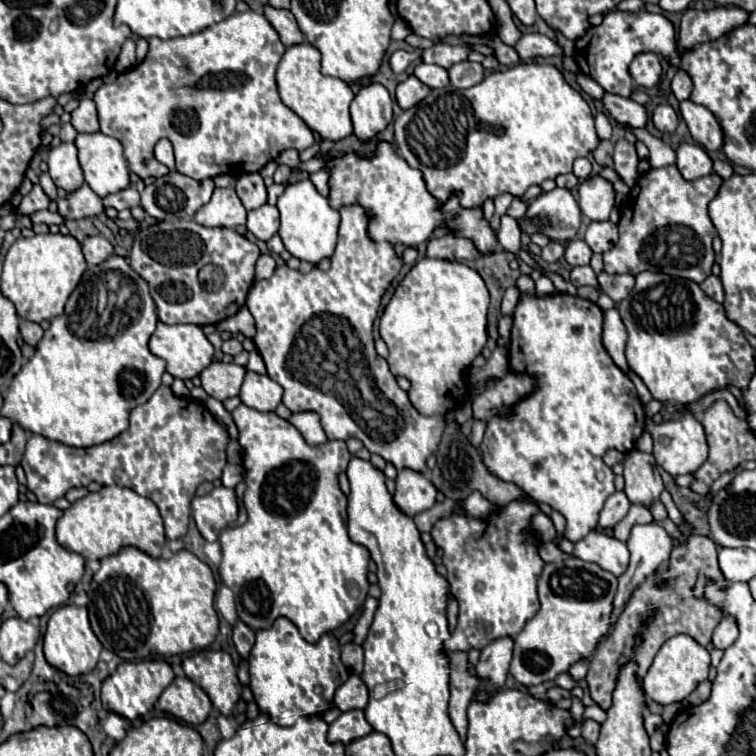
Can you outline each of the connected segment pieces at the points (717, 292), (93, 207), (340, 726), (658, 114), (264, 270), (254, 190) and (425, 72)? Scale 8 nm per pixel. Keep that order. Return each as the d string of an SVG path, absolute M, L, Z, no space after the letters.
M708 276L702 284L700 284L700 288L712 298L712 300L716 300L716 302L724 302L724 290L722 290L722 282L720 282L720 278L718 276Z
M88 184L80 186L76 192L70 192L68 198L58 200L58 212L66 220L92 218L92 216L98 216L102 210L104 210L104 206L102 206L100 196L94 194Z
M348 710L340 714L328 730L328 740L330 742L342 742L348 744L356 738L362 738L372 732L372 726L364 718L364 710Z
M658 104L652 112L652 124L660 132L674 132L678 126L678 114L670 104Z
M260 256L260 258L256 260L256 276L254 276L254 280L270 278L274 270L276 270L274 258L272 258L272 256Z
M258 172L242 174L240 180L236 182L236 194L242 200L242 204L244 204L246 210L260 208L266 202L266 198L268 198L264 180L262 180L262 176Z
M418 64L414 68L414 76L424 82L428 88L444 88L450 84L448 80L448 72L436 64Z

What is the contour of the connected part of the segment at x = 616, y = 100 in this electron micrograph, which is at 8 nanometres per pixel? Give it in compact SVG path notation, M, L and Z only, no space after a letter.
M604 92L600 102L602 102L602 106L610 112L610 116L616 122L630 124L634 128L644 128L644 124L648 120L646 110L638 102L634 102L632 98L624 98L624 96L616 96L616 94Z

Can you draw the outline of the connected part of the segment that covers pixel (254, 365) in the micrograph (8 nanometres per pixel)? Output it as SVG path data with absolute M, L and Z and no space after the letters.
M257 350L250 352L246 369L258 374L266 374L264 360L262 359L262 356L258 354Z

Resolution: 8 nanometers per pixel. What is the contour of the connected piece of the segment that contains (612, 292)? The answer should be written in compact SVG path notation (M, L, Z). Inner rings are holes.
M602 272L598 276L598 282L600 282L602 292L606 292L616 304L622 302L630 294L630 290L634 288L634 276L630 276L630 274L616 274L616 276L612 276L612 274Z

